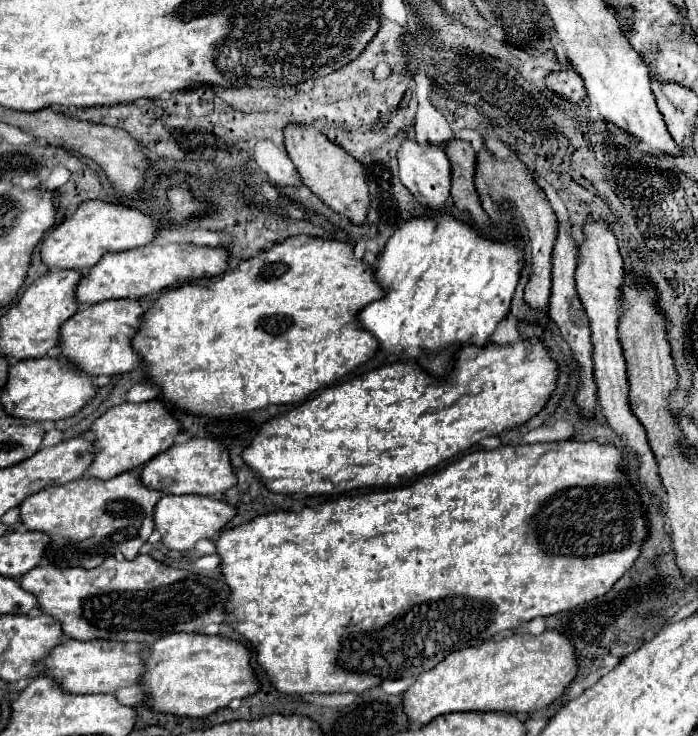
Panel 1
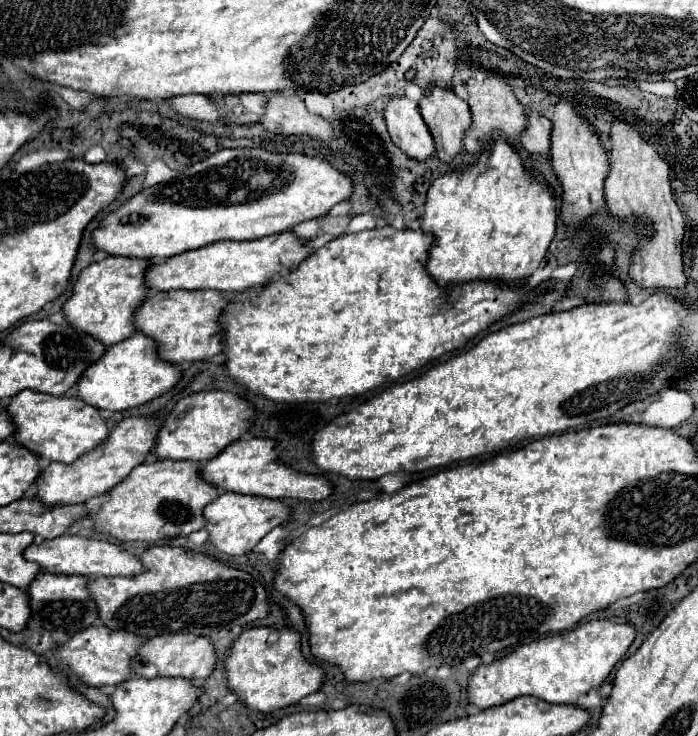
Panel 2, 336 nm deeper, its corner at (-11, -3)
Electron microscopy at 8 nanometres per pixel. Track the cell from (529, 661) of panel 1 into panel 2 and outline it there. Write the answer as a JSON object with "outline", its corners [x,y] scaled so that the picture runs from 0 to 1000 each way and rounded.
{"outline":[[[848,841],[842,846],[831,846],[814,860],[785,863],[782,868],[745,876],[722,895],[688,904],[682,914],[676,914],[670,952],[688,963],[722,958],[745,944],[762,944],[785,955],[825,955],[831,944],[868,925],[880,904],[897,890],[908,865],[911,855],[903,846]]]}

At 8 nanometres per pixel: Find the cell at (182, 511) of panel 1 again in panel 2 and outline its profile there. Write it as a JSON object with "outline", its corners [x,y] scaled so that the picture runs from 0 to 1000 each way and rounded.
{"outline":[[[318,670],[309,681],[304,681],[295,692],[295,721],[301,724],[301,735],[309,746],[330,754],[358,751],[378,727],[384,727],[393,716],[410,711],[415,705],[415,689],[401,678],[381,678],[367,673],[344,673],[344,670]]]}

